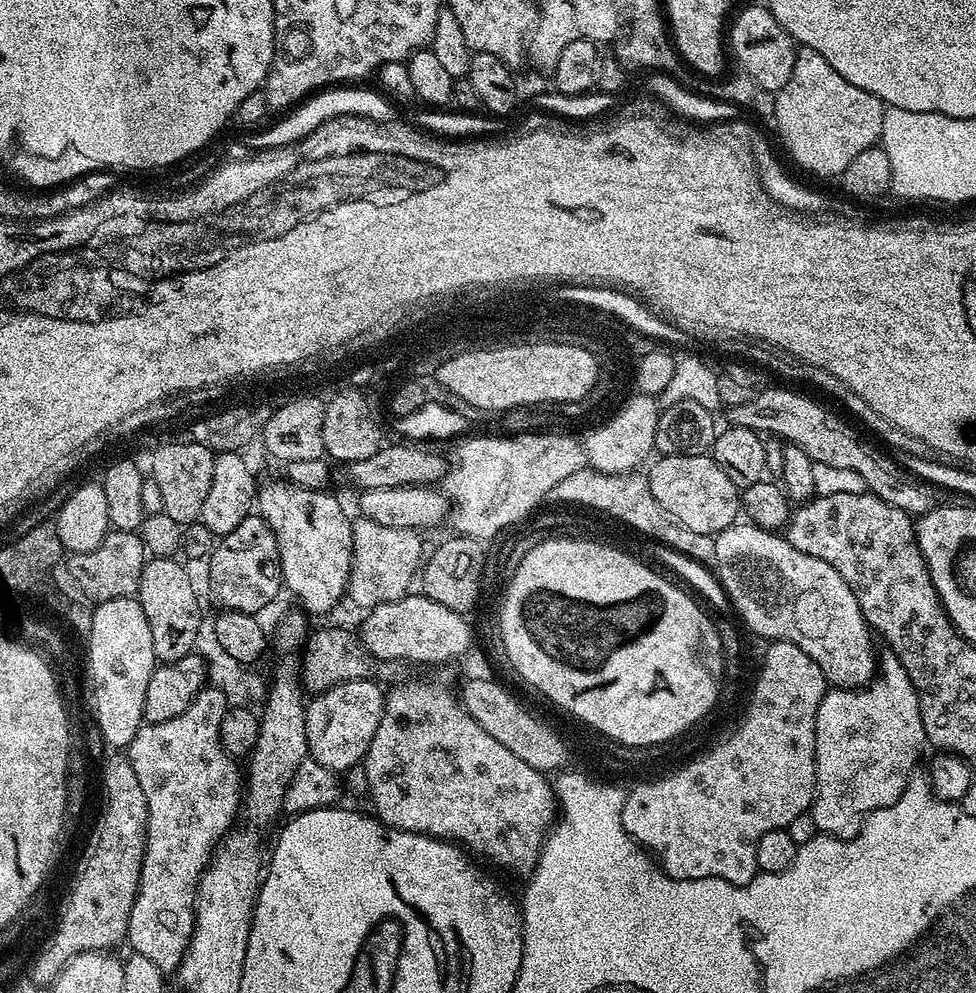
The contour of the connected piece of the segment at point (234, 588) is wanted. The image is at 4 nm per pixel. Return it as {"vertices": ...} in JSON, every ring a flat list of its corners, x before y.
{"vertices":[[250,514,230,534,226,534,217,543,210,559,207,561,208,584,212,587,212,596,221,605,221,609,229,612,250,612,253,614,263,613,263,608,282,592,282,573,280,570,280,551,278,542,274,538,274,530,259,514]]}

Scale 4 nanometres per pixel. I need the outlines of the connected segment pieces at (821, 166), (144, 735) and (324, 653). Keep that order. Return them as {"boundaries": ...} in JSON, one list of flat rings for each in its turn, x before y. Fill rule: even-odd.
{"boundaries":[[[797,47,794,70,774,100,776,132,789,158,816,176,839,177,862,150,877,147,883,134,885,104,854,82,846,82,822,54,809,48]],[[206,686,178,714,167,722,141,724,138,734,128,744,126,755,134,774,146,794,148,837,144,843,144,861,136,901,130,910,126,944,137,956,148,958,161,972,171,974,180,965,192,937,196,889,218,845,237,823,242,808,242,768,220,741,222,718,230,704,229,693,218,687]],[[320,628,315,632,316,629,307,637,302,649,302,684,309,693,325,692,328,688,338,686,343,680,367,680,373,676,377,681,392,686,405,679,405,665,401,661,377,659,368,651,355,631,347,632,344,628]]]}

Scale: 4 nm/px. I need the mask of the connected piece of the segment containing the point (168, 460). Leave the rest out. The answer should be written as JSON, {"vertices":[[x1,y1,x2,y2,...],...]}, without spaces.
{"vertices":[[173,439,169,444,160,444,152,452,152,472,150,468,150,478,158,482,162,490,162,506,164,513,174,522,181,526,195,524,202,514,202,505,206,502,206,494,210,494,210,482,214,479,214,462,216,456,213,451,206,446,196,445,194,442,178,442]]}

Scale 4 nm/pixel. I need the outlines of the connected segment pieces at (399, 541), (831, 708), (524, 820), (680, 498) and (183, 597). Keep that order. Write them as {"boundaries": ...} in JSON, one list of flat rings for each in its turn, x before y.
{"boundaries":[[[365,518,352,520,352,569,348,579,347,599,353,600,363,610,377,608,380,604,400,600,409,595,410,578,418,575,426,556,421,533,414,528,394,529]],[[891,650,879,657,878,671,871,684,863,688,829,687,816,715,816,795,810,811,817,833,834,836,837,840,852,840,860,833,860,825,870,813,894,806,908,789,908,781,917,771,920,747,925,744,918,694,902,662]],[[408,678,387,689,382,722,378,722,378,730,374,730,374,742,370,742,362,767,368,778,367,795,372,796,372,804,376,807,374,812,381,824,389,828,398,828,401,832,417,832,423,836,434,836,438,840,450,840,468,850,473,848,478,855,493,860,498,867,505,868,516,876,524,876,523,878,531,877,536,868,536,859,540,856,540,849,544,847,544,841,548,839,548,833,552,831,558,819,558,801,549,777,543,772,534,770,534,766,522,762,518,754,510,754,510,750,506,750,506,746,502,746,498,738,490,738,490,734,486,734,486,730,482,730,482,726,478,726,478,722,470,718,457,693,453,689,451,692,446,685,439,684,436,680]],[[711,455,706,456,660,456,646,475,658,506,672,515,672,519,694,530,694,534,715,537,717,532,726,530,737,523,742,512,742,496,734,482,726,478]],[[157,556,149,559,142,570,138,599,150,622,150,638,154,638,154,654,157,661,169,664,193,651,198,638,198,628,202,617,200,600,192,585,192,576,183,568,179,559]]]}

